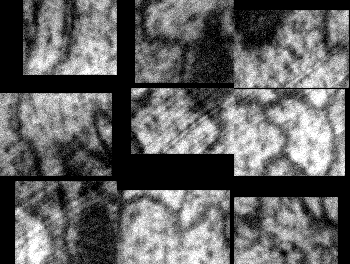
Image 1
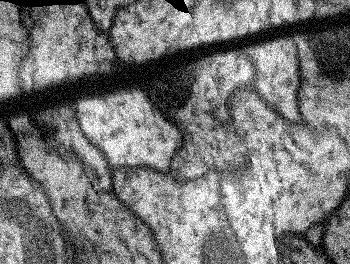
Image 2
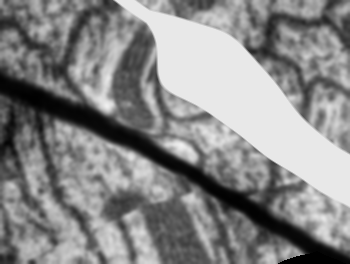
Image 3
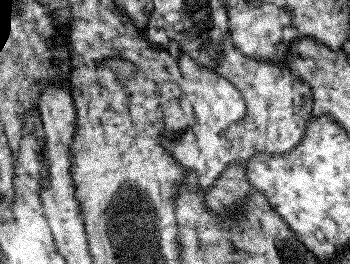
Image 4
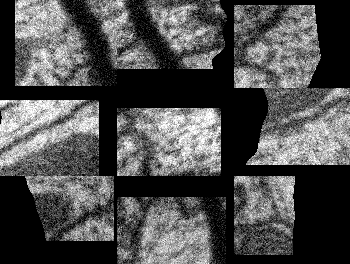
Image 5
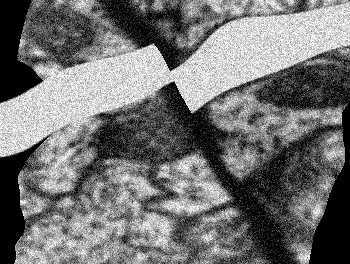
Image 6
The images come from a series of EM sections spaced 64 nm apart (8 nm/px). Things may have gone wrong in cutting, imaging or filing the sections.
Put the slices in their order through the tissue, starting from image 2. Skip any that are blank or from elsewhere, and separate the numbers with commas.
2, 6, 1, 5, 4, 3

